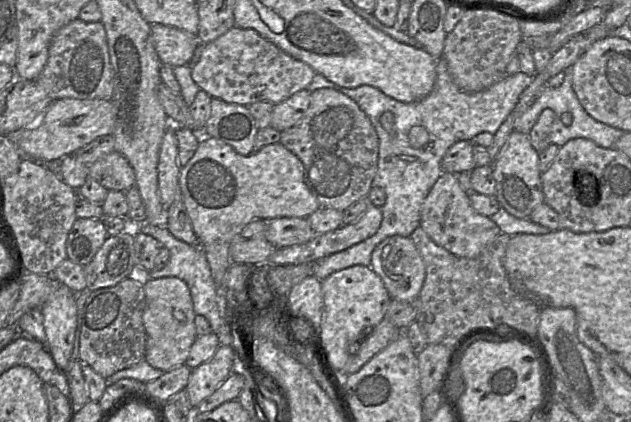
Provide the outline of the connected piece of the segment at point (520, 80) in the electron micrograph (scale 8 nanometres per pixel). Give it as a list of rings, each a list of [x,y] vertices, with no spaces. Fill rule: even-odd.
[[[516,54],[511,57],[507,65],[507,75],[487,89],[479,92],[465,92],[455,84],[447,63],[442,57],[442,59],[437,59],[436,81],[431,93],[411,103],[395,100],[373,86],[345,88],[327,80],[321,74],[314,75],[306,88],[310,93],[320,88],[334,89],[354,100],[369,117],[379,140],[377,171],[372,187],[382,188],[386,193],[386,201],[381,207],[382,222],[373,236],[317,262],[304,263],[313,264],[313,276],[323,280],[336,271],[354,265],[370,266],[372,251],[384,239],[394,235],[411,236],[413,231],[420,226],[421,206],[443,172],[441,161],[447,150],[459,141],[473,142],[475,136],[482,132],[494,135],[534,77],[520,71]],[[385,112],[391,112],[394,116],[394,128],[390,133],[380,123],[380,118]],[[414,126],[424,127],[430,136],[429,143],[423,148],[413,148],[409,143],[408,134]]]

